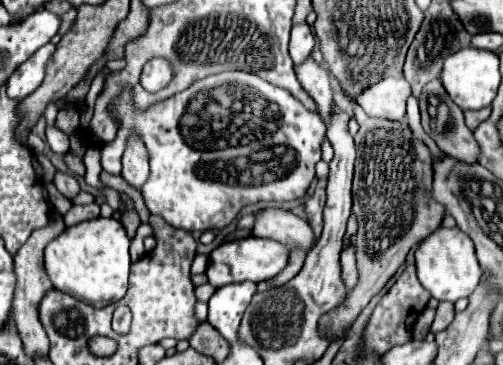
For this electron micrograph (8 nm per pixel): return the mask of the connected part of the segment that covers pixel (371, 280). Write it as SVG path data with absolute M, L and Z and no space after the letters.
M350 101L354 117L360 125L354 143L356 143L356 163L354 163L354 207L352 213L358 217L358 235L356 235L356 261L358 261L358 285L348 291L346 303L324 315L320 329L332 337L332 341L350 325L360 311L370 303L370 299L388 283L388 279L404 263L406 253L420 243L424 237L434 233L444 217L444 207L436 203L430 195L432 185L432 159L428 147L418 141L410 127L388 121L372 119L364 115L358 103Z

